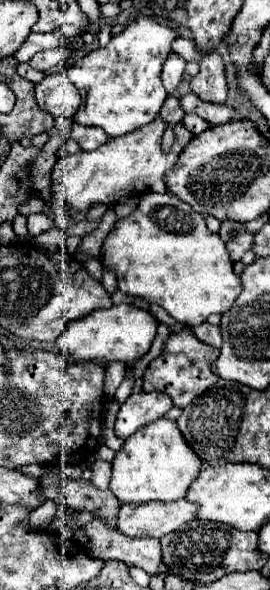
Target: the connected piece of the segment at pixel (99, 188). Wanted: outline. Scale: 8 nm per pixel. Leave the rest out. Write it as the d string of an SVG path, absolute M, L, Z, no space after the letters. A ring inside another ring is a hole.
M154 119L152 123L134 133L110 139L92 153L78 151L76 155L58 159L51 173L52 202L49 216L54 219L54 227L65 230L75 223L80 223L86 219L90 205L94 203L114 205L120 197L130 195L130 189L138 193L144 191L164 193L166 191L164 173L174 167L180 151L192 139L192 133L184 129L182 123L174 125L176 143L168 153L162 153L162 135L164 123L160 119Z

